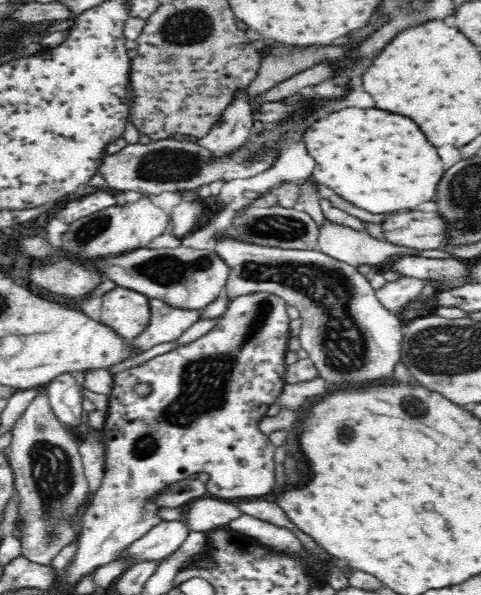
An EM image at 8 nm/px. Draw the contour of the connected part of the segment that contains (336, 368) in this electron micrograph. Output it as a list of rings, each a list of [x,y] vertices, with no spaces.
[[[220,238],[216,240],[216,250],[221,260],[229,267],[230,273],[224,292],[227,304],[238,295],[254,294],[258,291],[277,294],[288,305],[300,311],[302,330],[300,343],[309,354],[309,359],[319,370],[320,376],[332,384],[346,386],[364,386],[364,382],[388,382],[392,380],[394,366],[401,354],[401,341],[405,318],[384,308],[375,295],[375,287],[370,278],[356,271],[346,262],[331,258],[329,255],[316,250],[294,250],[291,248],[274,248],[235,242]]]

